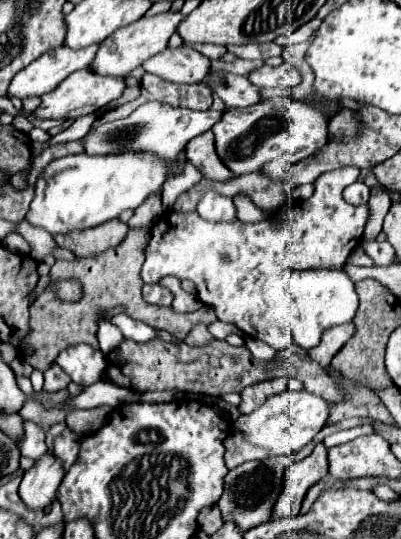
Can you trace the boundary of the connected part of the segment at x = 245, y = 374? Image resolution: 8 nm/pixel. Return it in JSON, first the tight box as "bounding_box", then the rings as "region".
{"bounding_box":[106,340,284,396],"region":[[[124,340],[114,352],[106,356],[108,368],[106,376],[110,382],[124,386],[132,392],[148,390],[180,390],[208,396],[222,396],[228,392],[242,392],[246,386],[284,376],[284,356],[278,354],[274,360],[256,360],[246,346],[234,348],[224,340],[212,340],[208,346],[192,348],[184,342],[172,344],[164,340],[152,340],[148,344],[138,344]]]}

